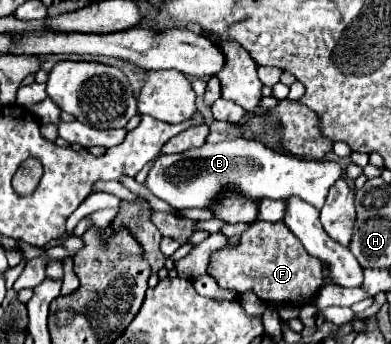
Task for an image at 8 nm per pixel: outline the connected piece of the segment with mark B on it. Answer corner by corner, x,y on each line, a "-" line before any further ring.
234,137
232,141
204,143
202,147
192,147
176,155
160,155
148,173
146,187
174,209
210,209
220,195
230,191
236,191
250,201
296,195
320,209
326,201
328,189
336,179
340,179
340,175
342,169
336,161
288,157
262,145
260,141

